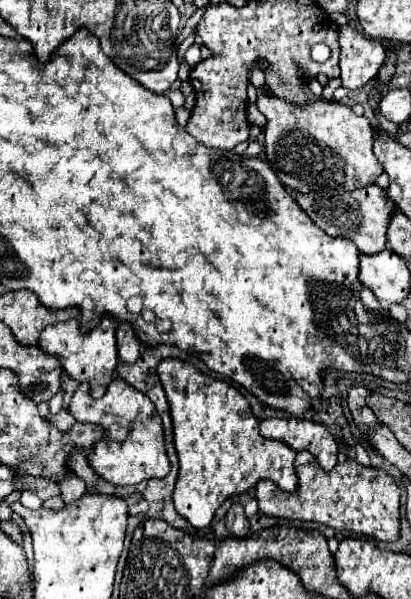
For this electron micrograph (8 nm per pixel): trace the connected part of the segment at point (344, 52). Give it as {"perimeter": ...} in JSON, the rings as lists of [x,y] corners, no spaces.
{"perimeter":[[[344,25],[338,29],[338,43],[342,87],[360,89],[378,75],[386,59],[386,49],[380,41],[368,39],[350,25]]]}

